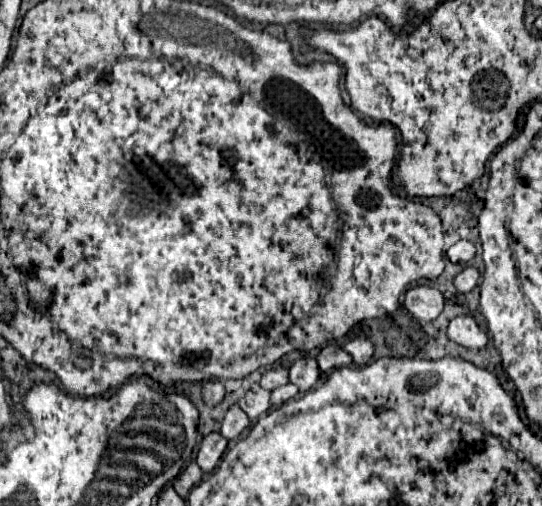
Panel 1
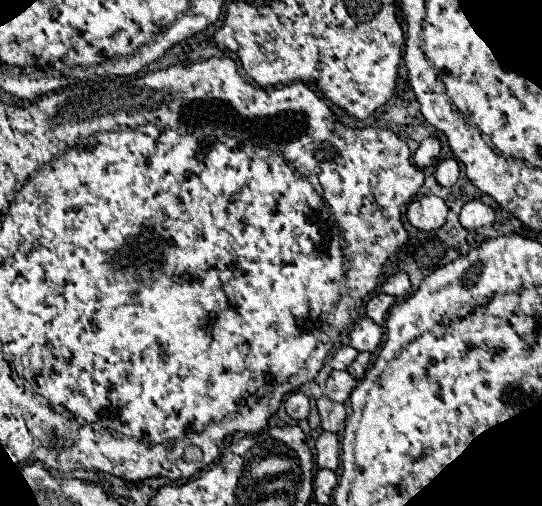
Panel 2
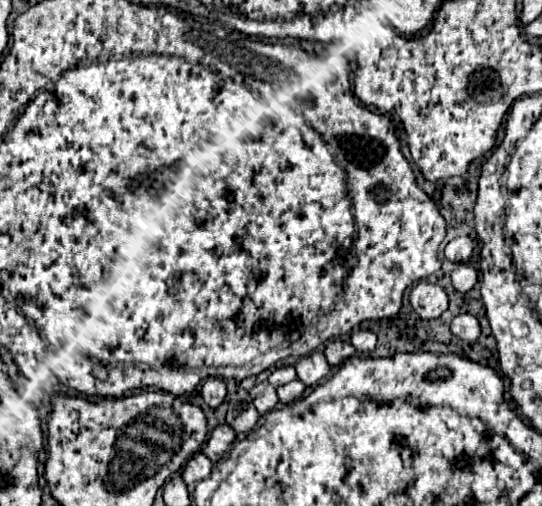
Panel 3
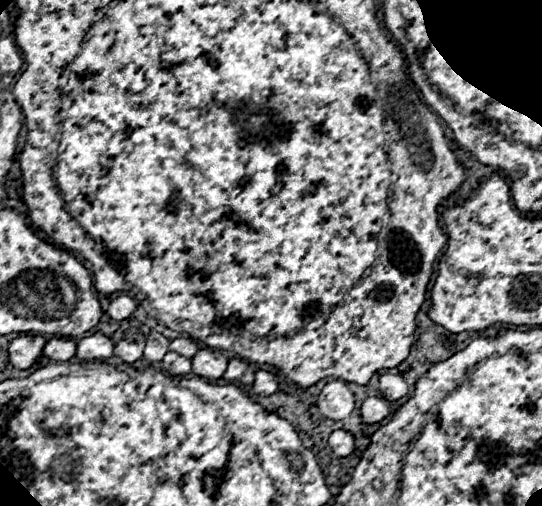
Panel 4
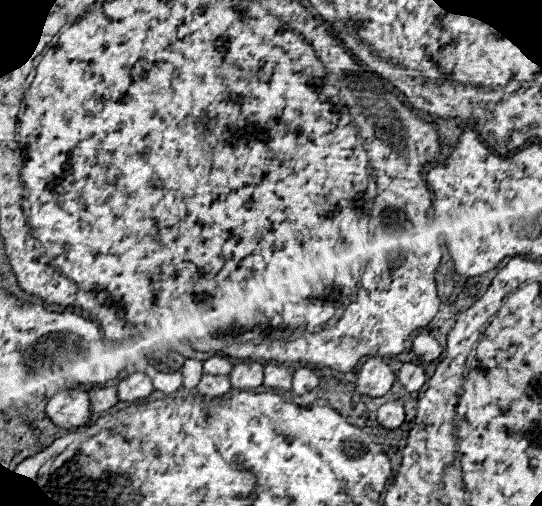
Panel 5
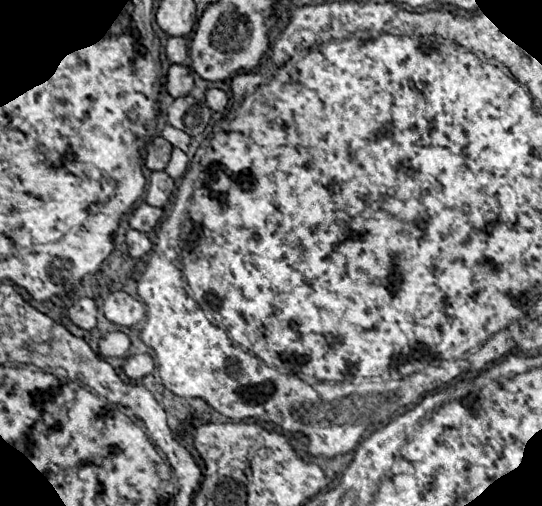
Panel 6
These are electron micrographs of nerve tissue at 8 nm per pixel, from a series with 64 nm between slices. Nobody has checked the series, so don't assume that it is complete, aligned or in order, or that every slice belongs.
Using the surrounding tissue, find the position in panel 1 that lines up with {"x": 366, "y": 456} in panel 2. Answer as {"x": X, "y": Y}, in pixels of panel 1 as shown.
{"x": 240, "y": 475}

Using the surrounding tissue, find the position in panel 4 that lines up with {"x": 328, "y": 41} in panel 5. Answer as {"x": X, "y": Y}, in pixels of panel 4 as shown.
{"x": 387, "y": 63}

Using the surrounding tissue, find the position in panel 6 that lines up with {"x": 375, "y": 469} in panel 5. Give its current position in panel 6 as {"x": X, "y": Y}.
{"x": 34, "y": 286}

